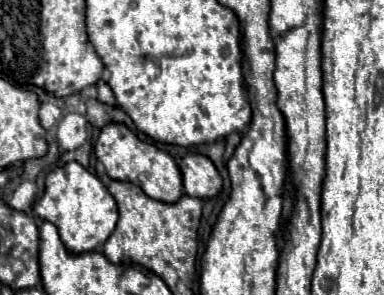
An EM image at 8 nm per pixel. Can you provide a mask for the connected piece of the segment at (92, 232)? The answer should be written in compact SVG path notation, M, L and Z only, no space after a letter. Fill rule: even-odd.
M77 162L51 170L45 178L45 192L35 202L35 214L57 226L67 250L79 254L101 250L117 224L117 204L101 178Z

